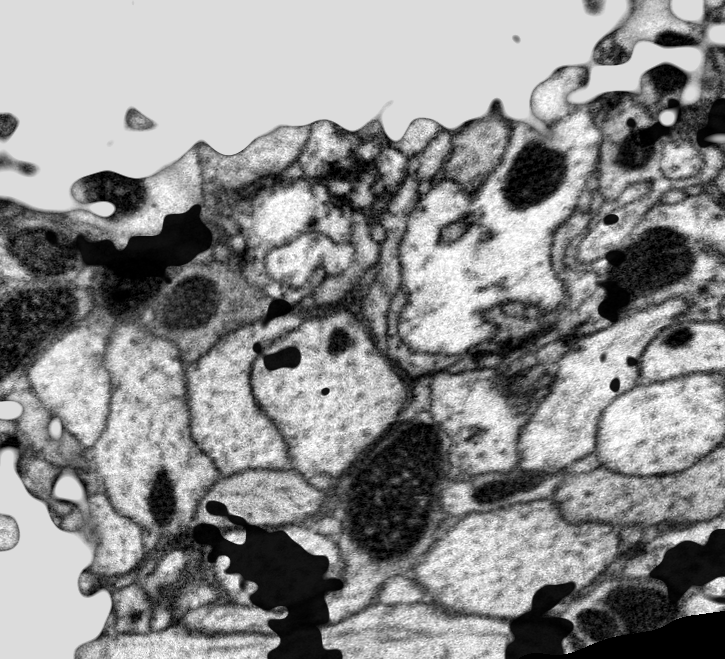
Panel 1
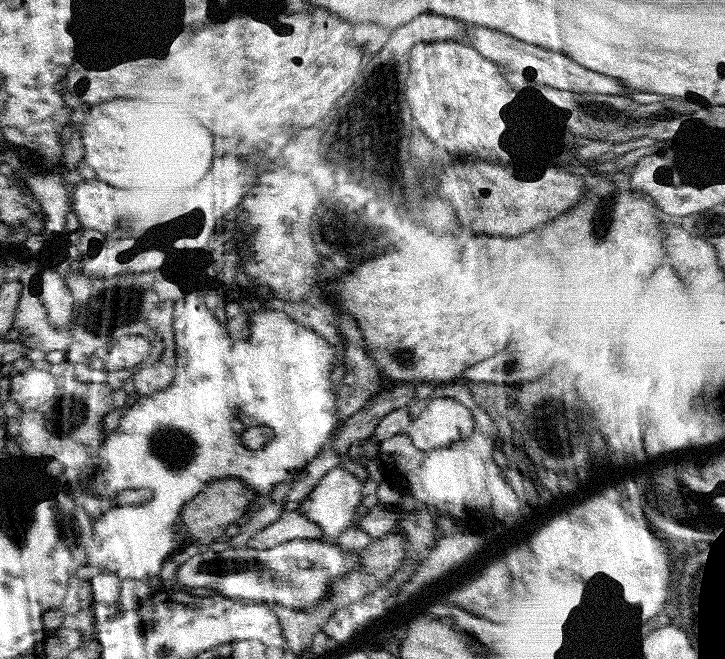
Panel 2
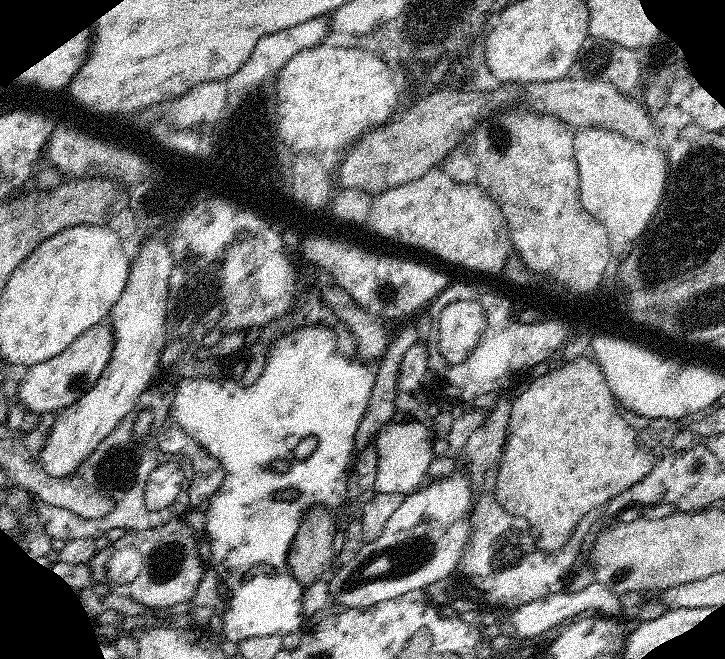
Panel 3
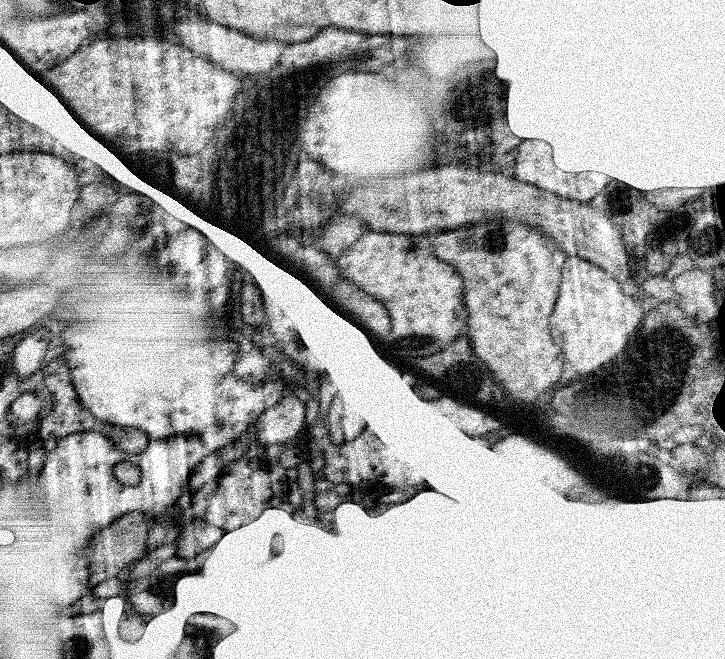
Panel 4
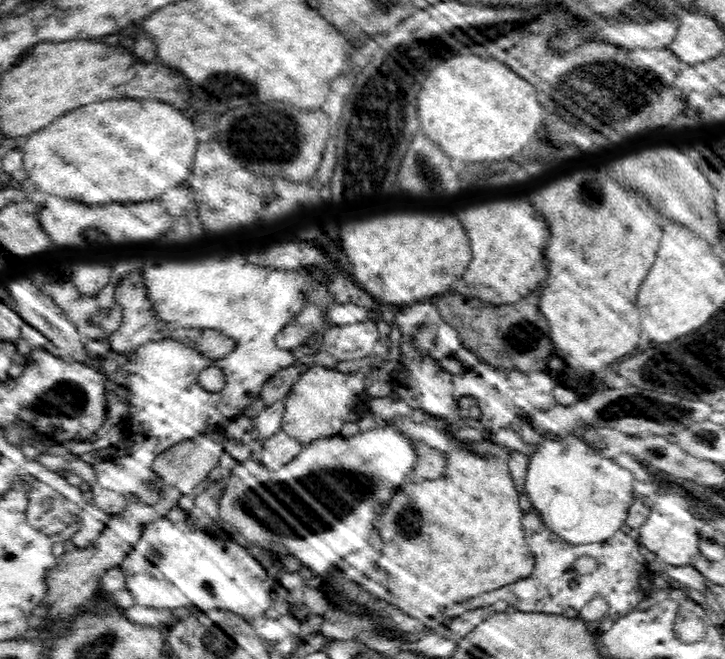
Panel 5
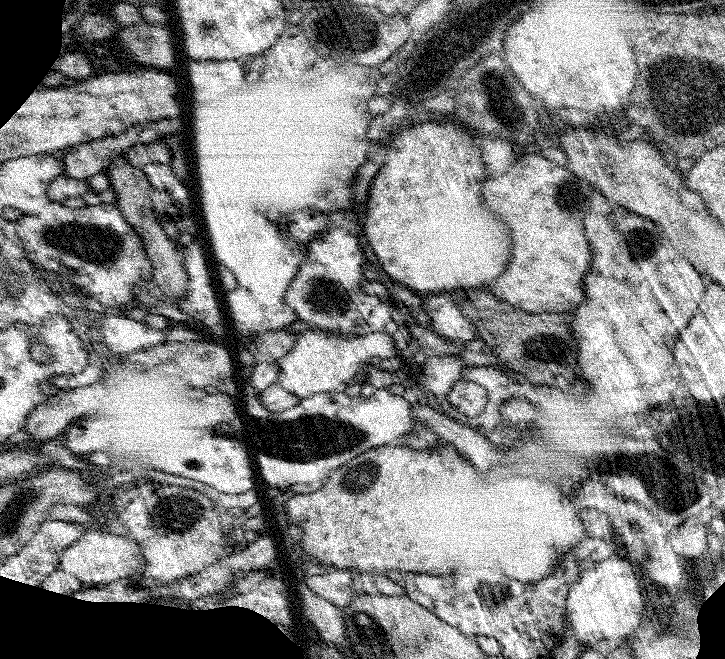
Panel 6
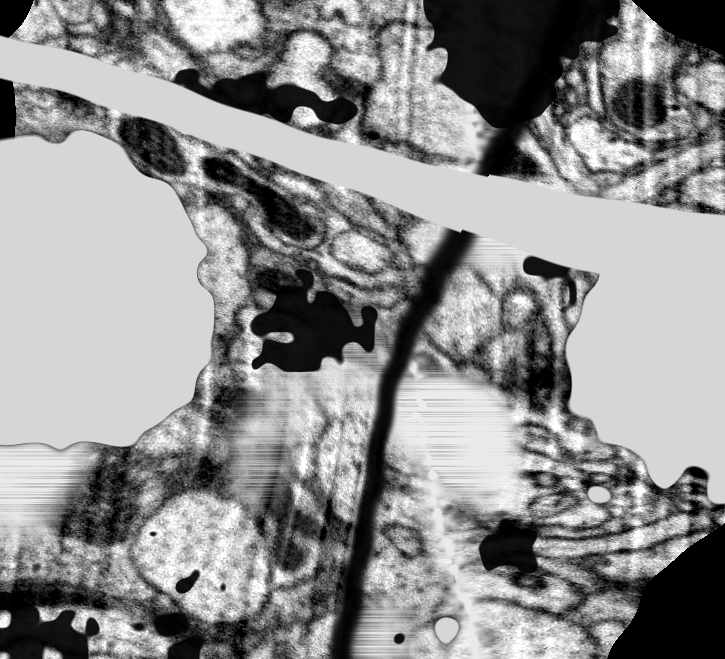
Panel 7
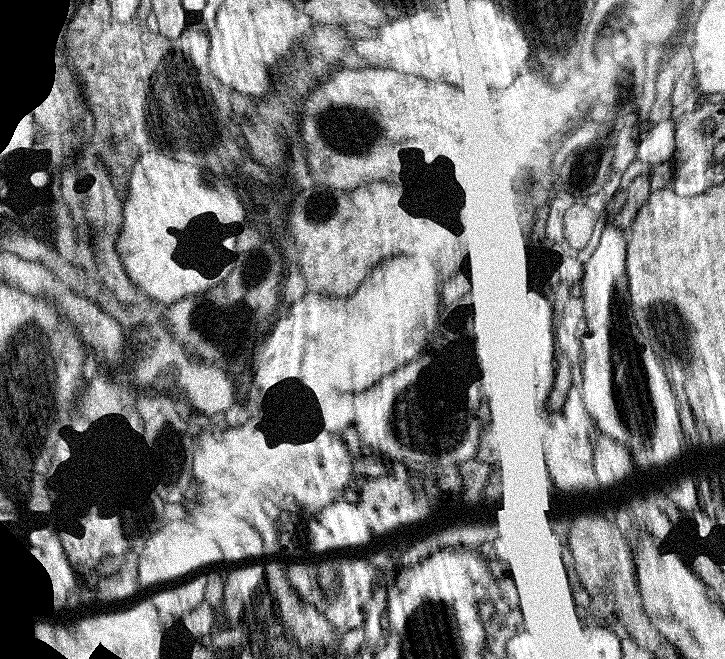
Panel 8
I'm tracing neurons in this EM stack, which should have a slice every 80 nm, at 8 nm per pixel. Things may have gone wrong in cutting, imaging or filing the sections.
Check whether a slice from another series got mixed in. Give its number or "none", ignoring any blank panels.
none

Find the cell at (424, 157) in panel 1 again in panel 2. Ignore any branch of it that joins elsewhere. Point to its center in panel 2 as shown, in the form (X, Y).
(274, 511)

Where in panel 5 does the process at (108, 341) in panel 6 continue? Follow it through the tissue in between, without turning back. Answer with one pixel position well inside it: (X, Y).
(193, 281)

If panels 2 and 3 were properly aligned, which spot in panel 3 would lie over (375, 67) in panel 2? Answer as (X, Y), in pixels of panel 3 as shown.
(228, 127)

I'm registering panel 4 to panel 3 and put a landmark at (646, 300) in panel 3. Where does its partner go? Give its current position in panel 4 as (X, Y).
(570, 429)

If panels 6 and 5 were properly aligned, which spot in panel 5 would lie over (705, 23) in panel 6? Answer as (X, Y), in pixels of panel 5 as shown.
(581, 25)

